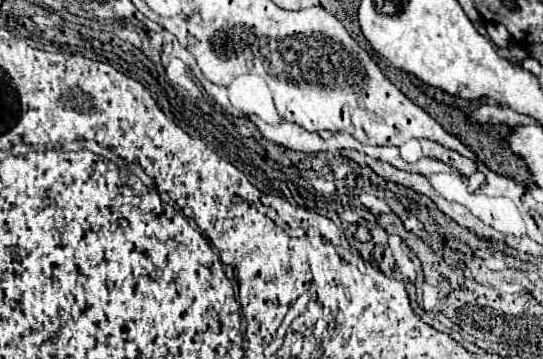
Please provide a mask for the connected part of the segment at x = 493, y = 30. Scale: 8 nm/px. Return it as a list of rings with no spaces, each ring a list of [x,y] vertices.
[[[488,24],[486,30],[488,30],[488,34],[496,46],[508,48],[512,44],[512,36],[508,34],[508,30],[502,24]]]

